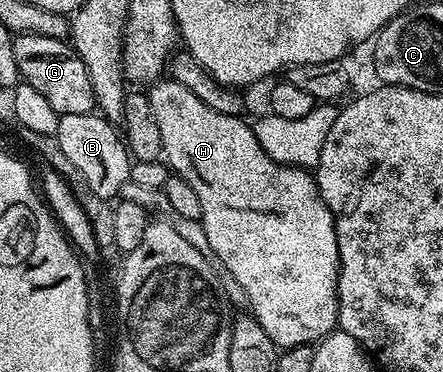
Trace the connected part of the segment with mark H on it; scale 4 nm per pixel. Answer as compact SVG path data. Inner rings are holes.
M162 77L157 80L156 83L152 84L148 88L147 94L149 96L149 100L151 101L151 109L155 113L155 125L159 125L159 137L163 137L163 145L165 146L165 150L163 152L164 162L169 162L174 172L183 177L183 181L187 181L187 185L191 185L191 189L195 189L195 194L199 197L199 205L201 206L201 217L199 220L199 226L205 230L205 243L204 246L208 248L211 252L213 250L212 258L216 260L218 264L222 263L223 266L229 270L229 279L234 283L238 283L241 286L241 295L244 298L249 298L249 305L251 308L251 314L254 319L259 321L259 325L263 325L263 329L265 330L270 337L272 337L274 344L278 348L284 349L286 347L304 347L306 345L316 344L318 341L325 338L325 336L331 334L331 332L337 327L337 274L339 273L339 269L341 268L341 262L339 261L339 245L337 244L337 238L335 237L335 221L333 220L333 214L331 213L331 209L327 209L327 205L321 200L321 194L319 193L319 189L317 188L316 178L306 168L303 167L288 167L287 165L283 165L282 163L276 163L274 159L271 157L267 157L267 153L263 149L263 145L259 145L259 141L255 137L255 133L253 132L252 126L247 122L244 123L244 118L228 115L227 113L219 113L215 109L211 109L211 105L203 105L203 101L199 101L199 97L195 97L195 93L191 93L191 89L186 89L185 86L179 85L179 81L175 81L174 79L168 77Z

